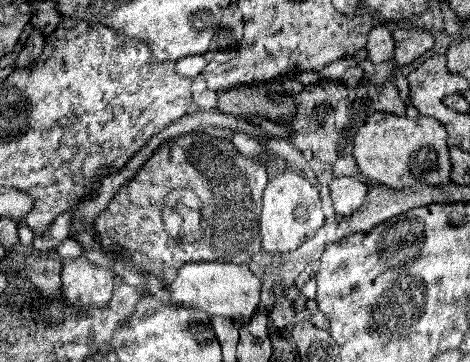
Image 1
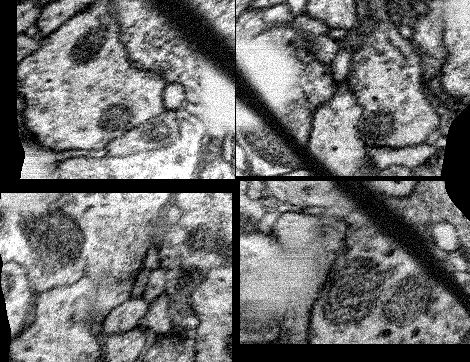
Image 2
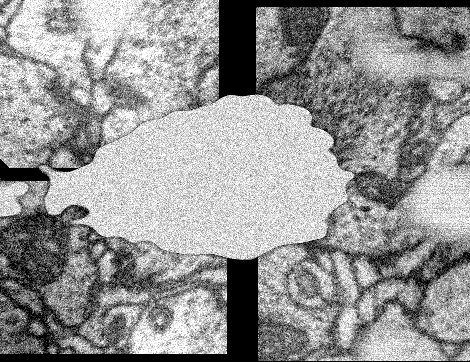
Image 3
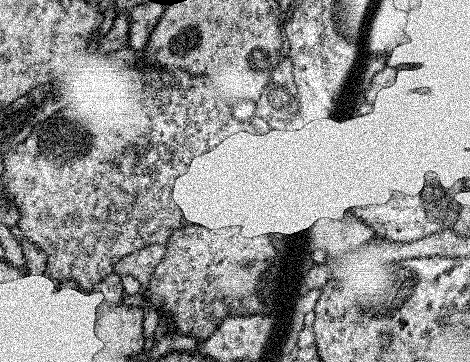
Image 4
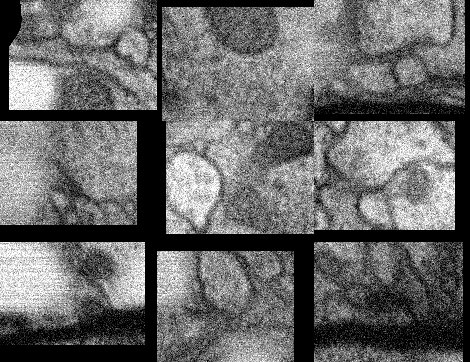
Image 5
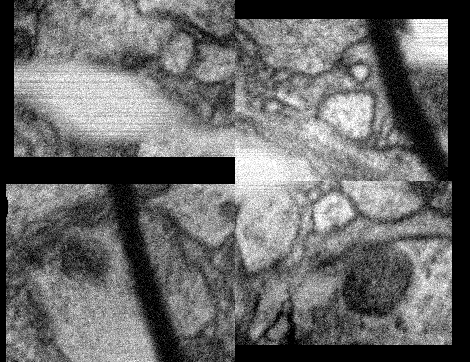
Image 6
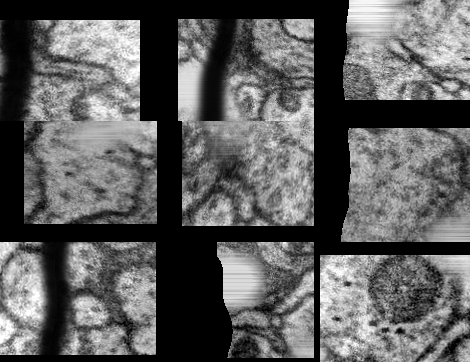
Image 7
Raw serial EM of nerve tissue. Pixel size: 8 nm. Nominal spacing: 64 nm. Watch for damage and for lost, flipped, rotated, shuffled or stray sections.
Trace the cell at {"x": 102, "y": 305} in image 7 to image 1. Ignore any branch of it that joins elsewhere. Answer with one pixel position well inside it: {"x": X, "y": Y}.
{"x": 379, "y": 46}

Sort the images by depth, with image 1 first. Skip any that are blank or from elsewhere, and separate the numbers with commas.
1, 2, 4, 6, 5, 3, 7

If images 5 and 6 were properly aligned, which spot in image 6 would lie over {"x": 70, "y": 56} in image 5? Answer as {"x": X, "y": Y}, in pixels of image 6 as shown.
{"x": 406, "y": 225}

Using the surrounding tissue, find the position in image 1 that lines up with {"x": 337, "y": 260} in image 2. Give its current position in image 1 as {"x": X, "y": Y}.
{"x": 376, "y": 225}

